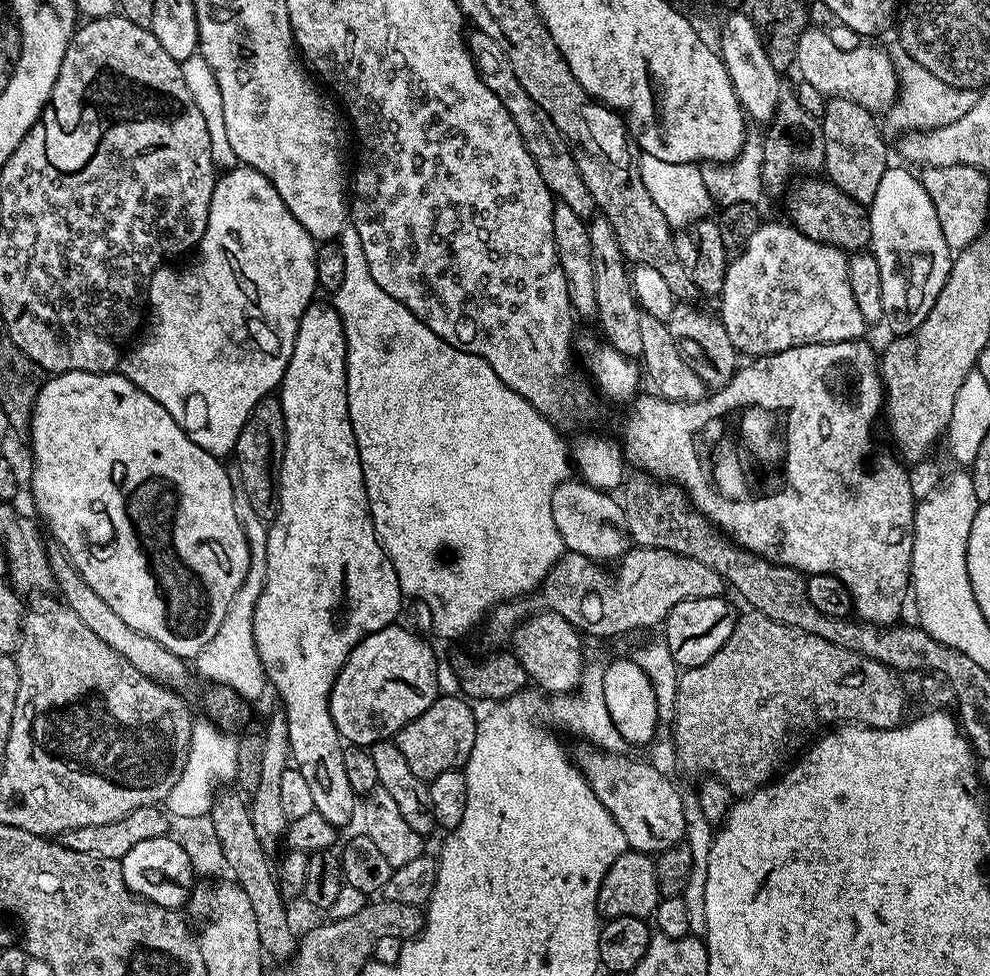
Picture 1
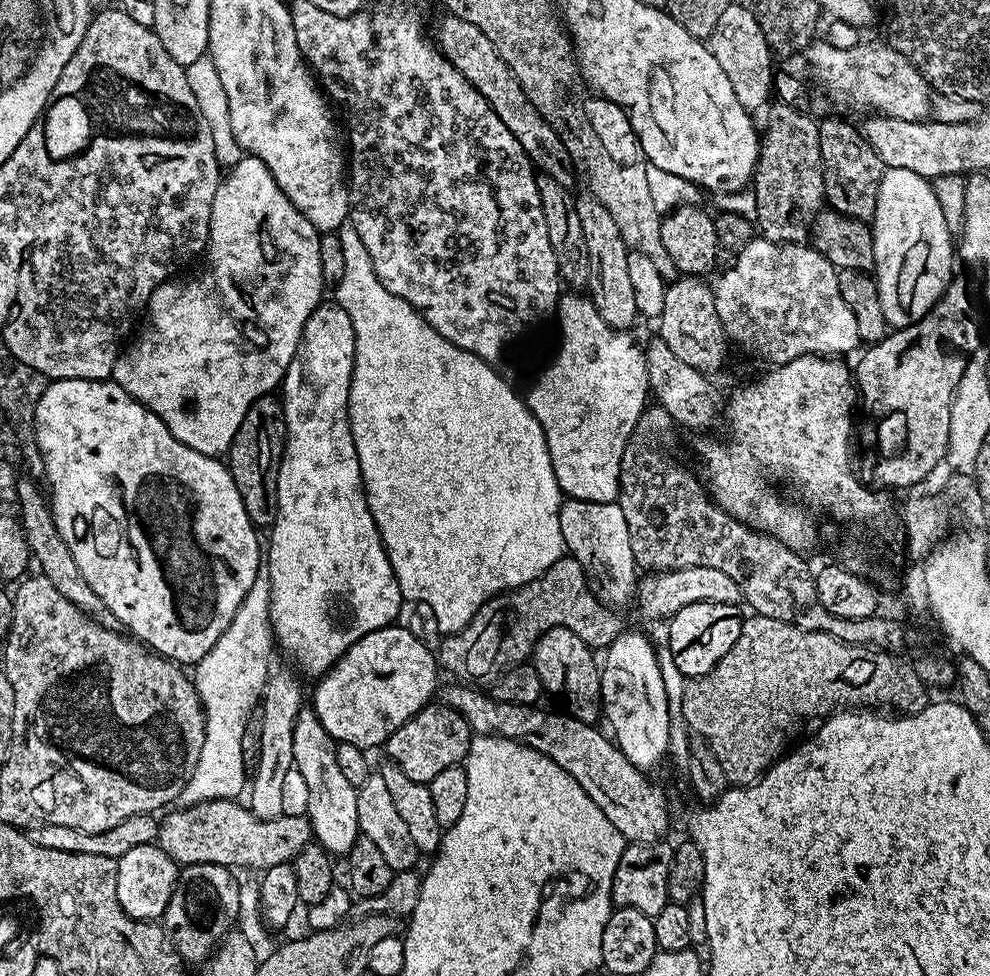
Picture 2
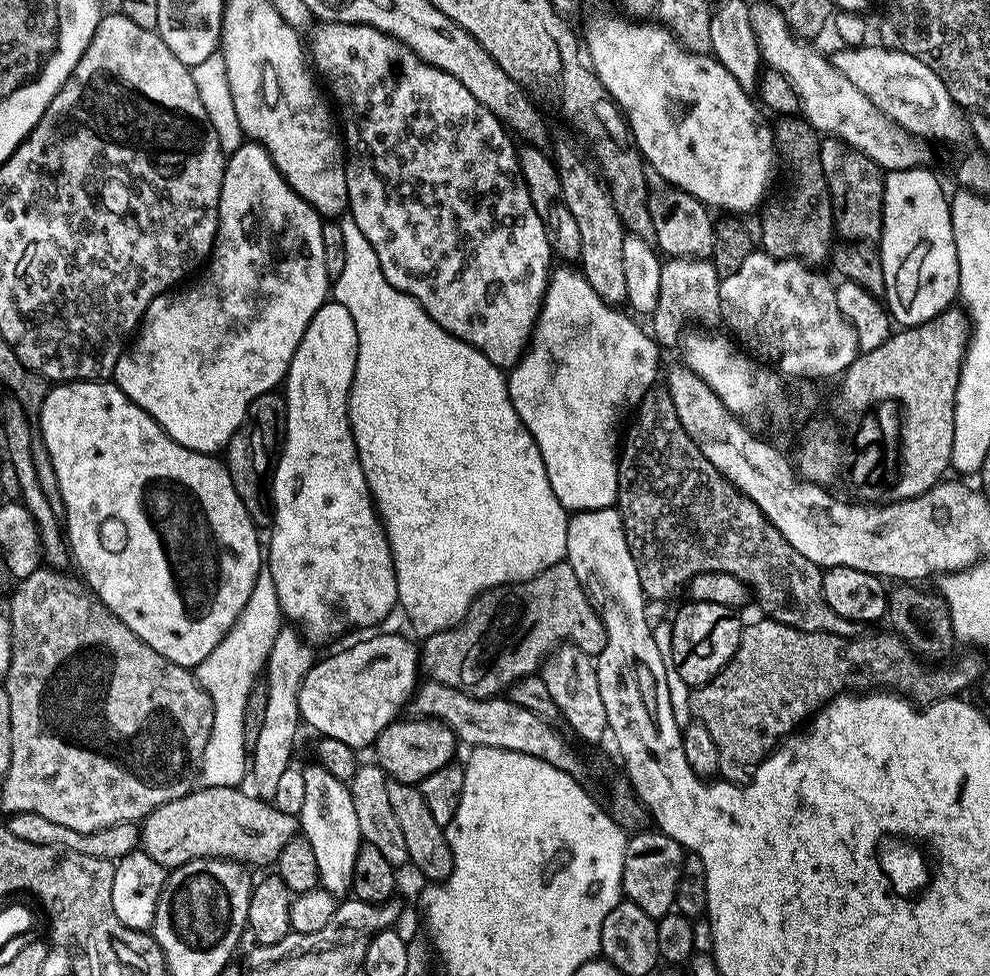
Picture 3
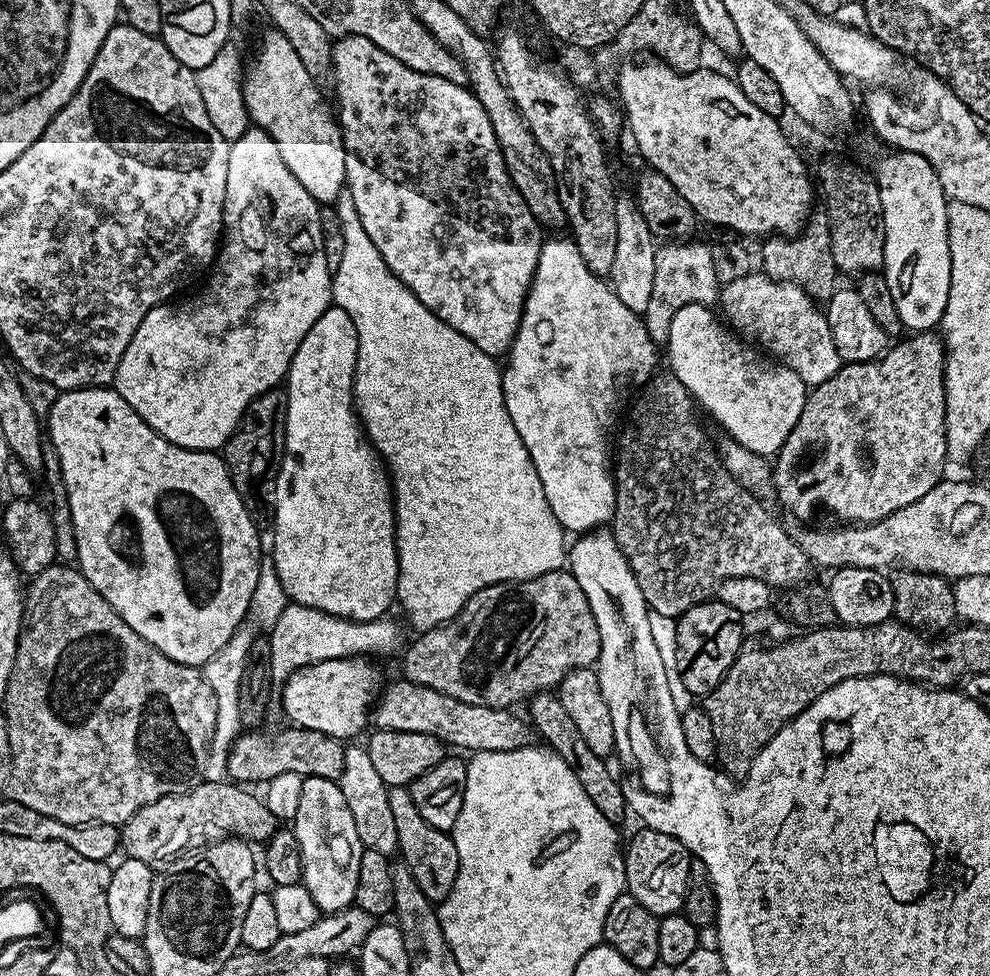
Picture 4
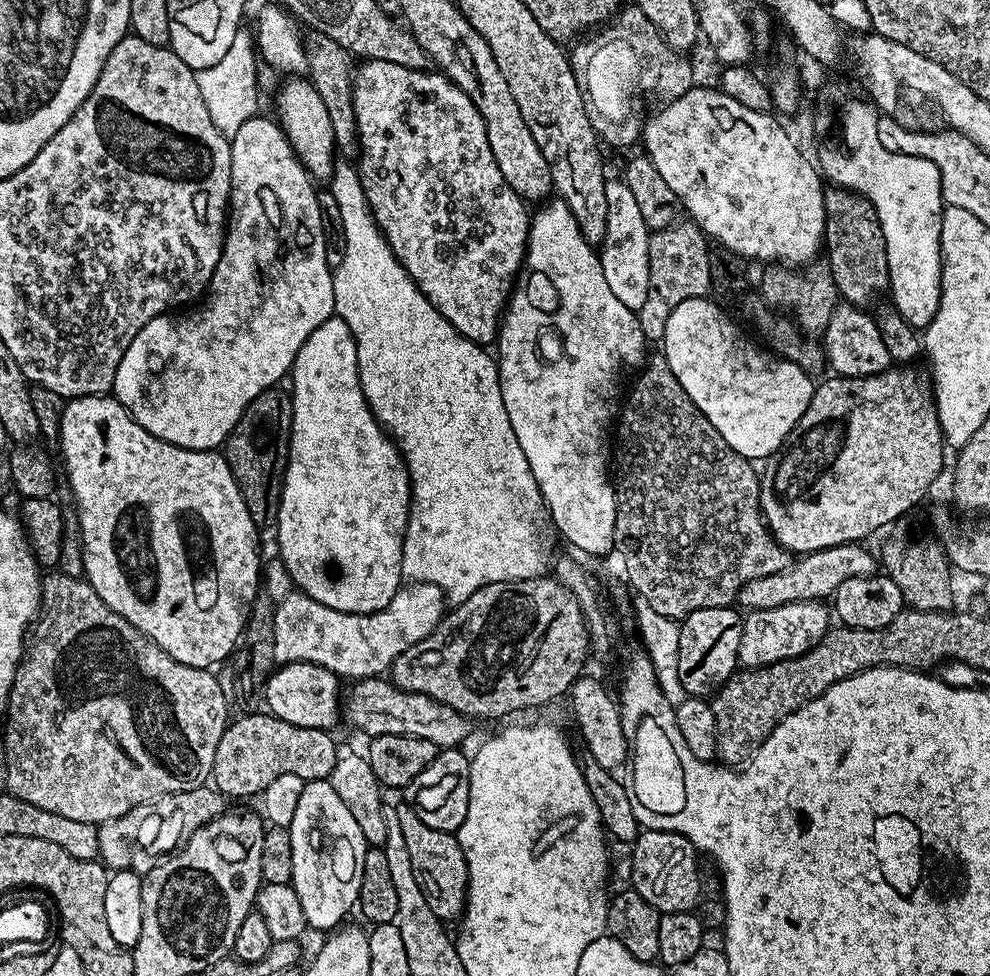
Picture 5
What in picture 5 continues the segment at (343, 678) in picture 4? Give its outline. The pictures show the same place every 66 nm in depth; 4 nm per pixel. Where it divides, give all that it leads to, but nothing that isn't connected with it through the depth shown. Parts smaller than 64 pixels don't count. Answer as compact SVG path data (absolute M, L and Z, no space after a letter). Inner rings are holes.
M286 664L277 667L268 683L264 685L263 699L268 699L267 711L282 722L290 722L294 726L307 728L335 729L336 719L342 716L342 688L340 692L341 677L320 664Z

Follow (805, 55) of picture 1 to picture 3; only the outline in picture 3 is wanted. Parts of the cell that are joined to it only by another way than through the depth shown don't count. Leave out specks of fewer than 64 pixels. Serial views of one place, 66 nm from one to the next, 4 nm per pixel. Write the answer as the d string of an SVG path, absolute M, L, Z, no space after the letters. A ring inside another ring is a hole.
M844 46L841 52L831 53L832 65L839 70L870 102L874 103L887 117L899 124L907 132L931 141L946 141L950 144L964 144L971 141L969 122L965 111L950 98L950 90L926 66L918 62L914 54L899 52L893 48L875 46Z

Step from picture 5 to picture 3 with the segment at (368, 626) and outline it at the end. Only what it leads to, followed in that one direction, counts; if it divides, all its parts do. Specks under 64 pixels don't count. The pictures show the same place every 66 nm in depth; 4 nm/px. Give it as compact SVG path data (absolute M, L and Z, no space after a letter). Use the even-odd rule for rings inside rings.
M281 627L278 638L268 655L266 665L266 715L262 717L262 730L258 730L258 742L250 748L250 776L256 779L255 795L269 802L274 798L278 778L293 763L292 743L302 729L298 710L298 690L312 669L313 645L295 627Z

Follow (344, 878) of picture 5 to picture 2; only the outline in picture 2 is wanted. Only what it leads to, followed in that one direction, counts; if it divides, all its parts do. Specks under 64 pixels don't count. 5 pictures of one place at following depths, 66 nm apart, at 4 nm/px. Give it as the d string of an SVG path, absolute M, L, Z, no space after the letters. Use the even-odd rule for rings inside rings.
M311 710L301 711L294 726L294 766L302 774L310 793L308 803L308 823L312 826L315 843L333 857L343 857L352 849L357 836L361 835L358 822L358 789L338 770L336 757L337 741L318 722L316 713Z

